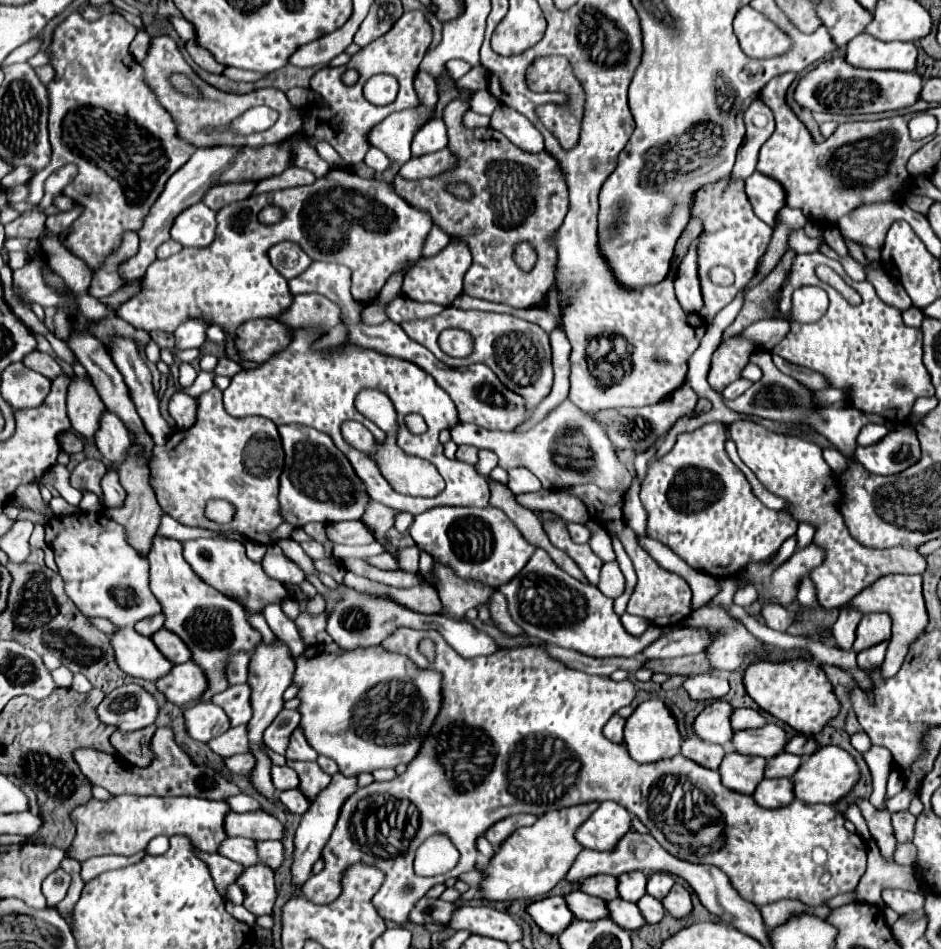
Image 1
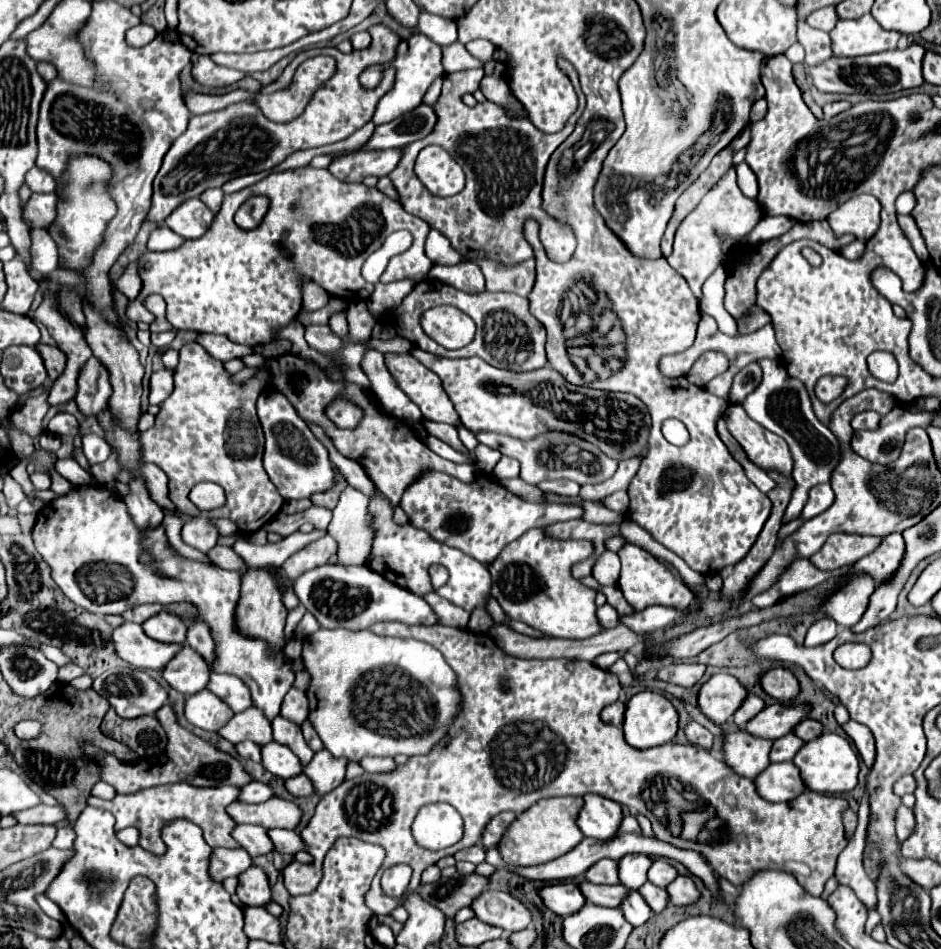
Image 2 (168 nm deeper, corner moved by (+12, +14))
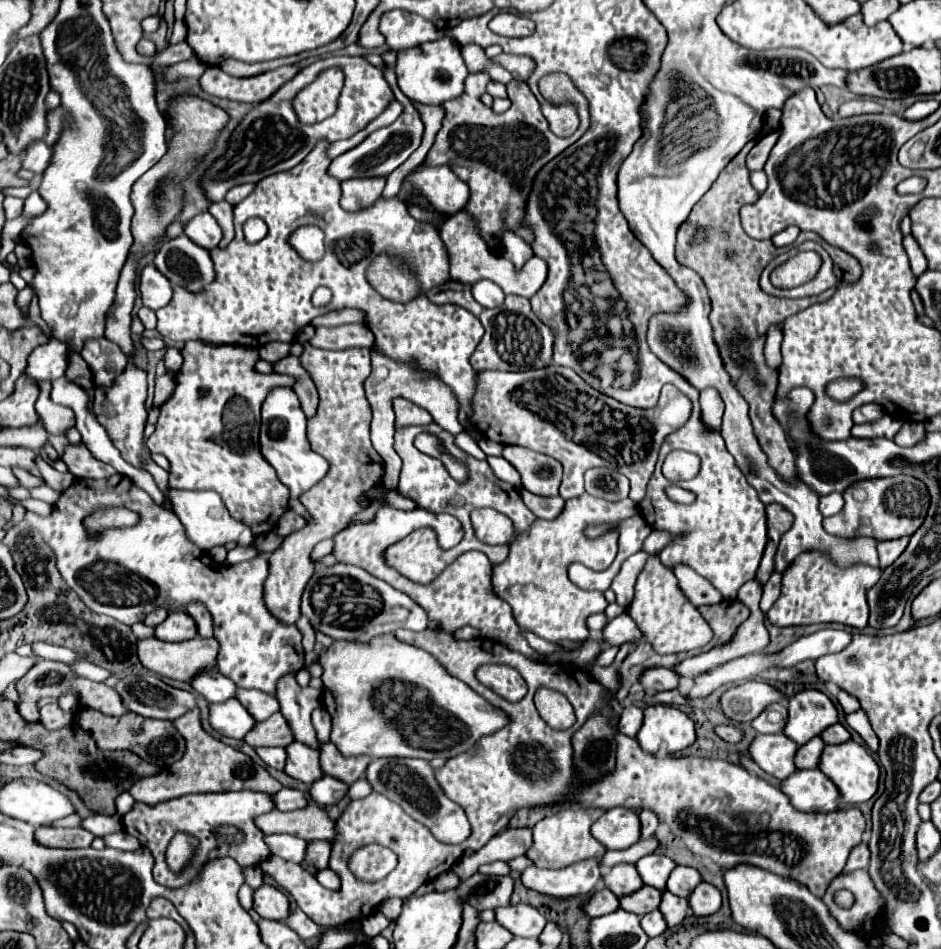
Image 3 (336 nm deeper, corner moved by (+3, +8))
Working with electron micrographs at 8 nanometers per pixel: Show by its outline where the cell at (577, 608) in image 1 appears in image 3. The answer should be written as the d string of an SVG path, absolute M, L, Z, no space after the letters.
M584 493L580 497L568 499L564 503L562 513L556 519L552 519L552 521L538 519L526 531L518 533L514 529L512 521L506 519L506 515L498 513L494 509L474 509L472 511L472 527L476 531L476 537L484 543L508 543L508 547L510 547L510 553L508 553L506 561L492 567L492 593L496 597L504 599L512 607L514 619L522 629L532 631L534 635L538 635L546 641L552 641L552 643L558 643L562 639L586 641L588 635L590 635L590 631L586 627L586 617L592 615L592 613L604 611L608 601L604 599L604 593L600 593L600 591L584 591L584 589L576 587L568 579L568 567L572 563L582 563L586 567L598 569L598 571L608 569L610 563L616 557L616 551L618 551L618 531L616 531L616 527L606 531L606 535L600 535L600 537L594 537L594 539L586 537L584 531L590 525L618 525L620 521L624 521L630 515L636 515L636 513L640 513L640 507L632 499L622 499L622 501L612 503L612 501L604 501L604 499L598 499L598 497L592 497L592 495Z

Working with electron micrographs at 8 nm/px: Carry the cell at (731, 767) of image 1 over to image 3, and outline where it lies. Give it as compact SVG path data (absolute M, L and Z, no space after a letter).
M784 733L778 735L758 735L750 747L750 757L770 775L778 779L786 779L796 771L794 755L798 751L798 743L794 743Z

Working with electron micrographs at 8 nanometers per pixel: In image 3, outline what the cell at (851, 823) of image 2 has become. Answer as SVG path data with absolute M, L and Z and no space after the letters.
M860 843L858 849L854 847L848 863L846 863L846 869L844 871L852 871L852 869L864 869L868 867L868 859L870 859L870 851L868 851L868 845L866 843Z

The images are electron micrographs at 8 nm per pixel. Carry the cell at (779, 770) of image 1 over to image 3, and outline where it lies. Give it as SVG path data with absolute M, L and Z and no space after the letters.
M822 737L810 739L810 743L806 743L798 749L796 767L798 769L818 769L818 761L820 761L824 747L826 747L826 743L822 741Z

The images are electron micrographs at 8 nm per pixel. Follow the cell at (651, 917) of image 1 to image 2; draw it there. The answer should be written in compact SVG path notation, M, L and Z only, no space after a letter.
M645 883L641 885L641 889L637 889L641 893L641 897L647 901L647 905L653 909L653 913L659 913L661 909L665 909L667 905L667 891L661 889L661 887L655 887L653 883Z

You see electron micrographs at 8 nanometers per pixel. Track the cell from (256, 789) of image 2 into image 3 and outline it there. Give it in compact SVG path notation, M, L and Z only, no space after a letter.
M282 789L274 795L274 803L276 803L276 809L282 809L282 811L292 811L292 809L302 809L308 805L308 797L306 793L298 791L298 789Z

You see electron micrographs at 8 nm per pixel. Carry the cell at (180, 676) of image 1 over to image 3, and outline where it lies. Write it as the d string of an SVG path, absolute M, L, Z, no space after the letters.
M204 671L202 675L196 675L194 681L190 681L192 687L204 695L210 703L224 703L236 695L236 685L226 679L222 673L214 671Z

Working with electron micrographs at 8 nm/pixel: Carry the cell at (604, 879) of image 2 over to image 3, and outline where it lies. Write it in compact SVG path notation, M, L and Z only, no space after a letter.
M620 863L620 865L612 867L602 877L602 883L604 883L604 887L608 887L618 897L630 895L630 893L638 891L644 885L634 863Z

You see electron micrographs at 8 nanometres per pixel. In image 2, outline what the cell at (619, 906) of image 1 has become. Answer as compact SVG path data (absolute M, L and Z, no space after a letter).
M629 891L627 897L621 901L621 911L623 911L623 917L633 925L633 927L639 927L643 925L649 915L651 915L651 909L649 905L645 903L645 899L637 893L637 891Z

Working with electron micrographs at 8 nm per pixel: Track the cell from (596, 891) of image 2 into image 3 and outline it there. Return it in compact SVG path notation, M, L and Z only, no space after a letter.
M644 885L640 891L636 891L632 895L626 895L626 897L620 897L620 909L626 909L626 911L642 917L650 911L656 911L658 905L660 905L660 899L662 899L660 889Z

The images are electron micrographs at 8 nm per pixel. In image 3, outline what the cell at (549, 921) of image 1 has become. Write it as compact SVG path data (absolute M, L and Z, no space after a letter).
M598 889L594 891L594 895L590 897L588 905L584 907L584 911L590 915L590 917L600 917L600 915L608 915L612 911L616 911L620 907L618 903L618 897L612 895L610 889Z

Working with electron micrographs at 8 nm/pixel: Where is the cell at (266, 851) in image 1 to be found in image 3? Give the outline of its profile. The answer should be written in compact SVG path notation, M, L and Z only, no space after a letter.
M308 843L304 865L314 869L328 869L330 851L332 851L332 843Z

